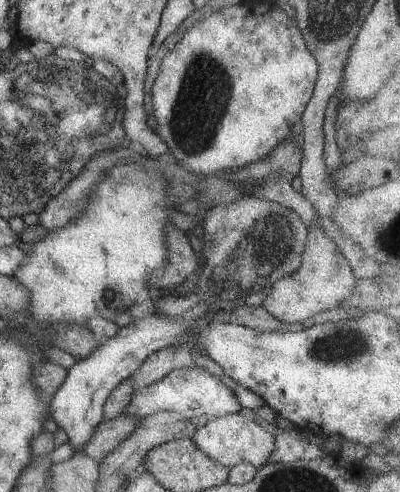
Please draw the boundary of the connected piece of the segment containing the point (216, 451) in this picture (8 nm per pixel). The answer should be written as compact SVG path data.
M238 413L220 415L210 419L205 426L195 430L192 440L203 453L229 469L244 461L250 462L257 469L264 466L275 445L274 435L253 420L246 419Z

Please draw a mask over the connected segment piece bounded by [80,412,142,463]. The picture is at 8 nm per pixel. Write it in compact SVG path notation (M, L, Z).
M126 412L115 419L103 420L96 426L91 439L85 447L82 447L82 454L97 460L101 460L115 447L120 444L138 426L141 421L135 415L128 415Z

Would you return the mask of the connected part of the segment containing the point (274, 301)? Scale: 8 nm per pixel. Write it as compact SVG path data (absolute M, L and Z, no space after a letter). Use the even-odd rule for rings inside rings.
M314 225L307 229L309 233L301 265L292 274L274 282L271 294L262 304L273 317L290 324L309 324L312 318L318 319L323 310L336 308L355 289L357 283L348 261L321 226Z

